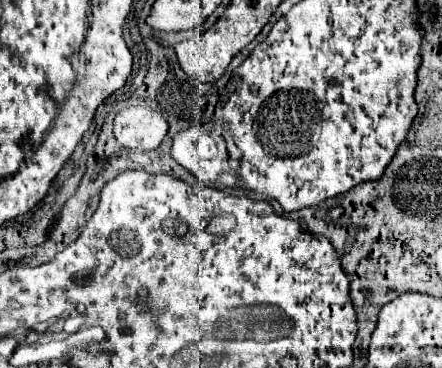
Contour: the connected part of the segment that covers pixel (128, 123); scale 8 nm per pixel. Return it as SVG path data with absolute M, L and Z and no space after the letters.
M130 107L114 117L114 137L116 141L132 151L152 151L156 149L164 135L168 133L168 123L160 113L144 107Z

